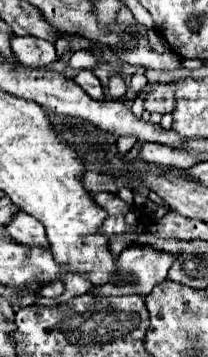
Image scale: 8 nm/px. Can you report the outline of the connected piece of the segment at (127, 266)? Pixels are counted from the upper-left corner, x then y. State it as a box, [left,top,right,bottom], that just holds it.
[90,246,176,296]

